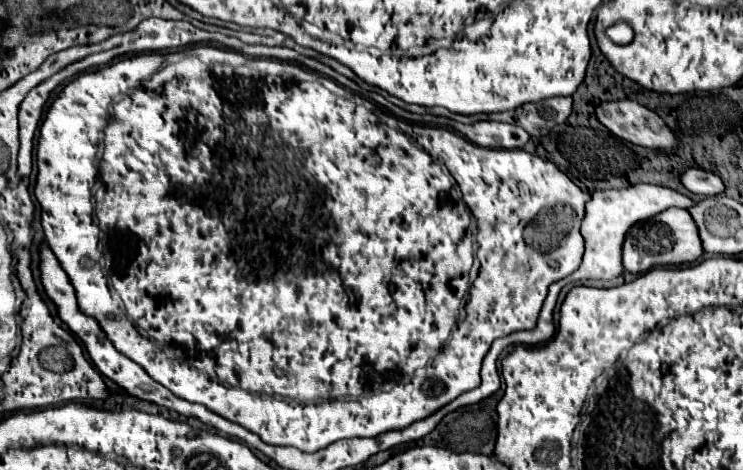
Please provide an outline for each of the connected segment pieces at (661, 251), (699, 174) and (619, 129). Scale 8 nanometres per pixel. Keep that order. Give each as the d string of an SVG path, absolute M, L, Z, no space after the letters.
M669 208L645 222L639 222L629 230L623 246L623 266L633 274L647 272L655 266L667 264L689 264L703 256L703 244L699 238L697 224L689 210L685 208Z
M689 168L687 172L683 172L681 182L689 192L699 196L717 196L725 192L723 180L717 174L701 170L701 168Z
M633 100L603 102L595 112L601 124L631 144L659 150L669 150L679 144L675 132L659 114Z

